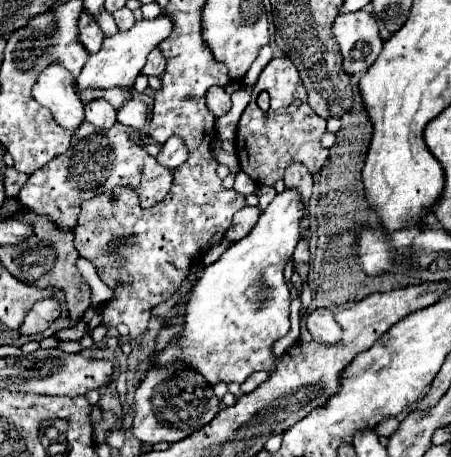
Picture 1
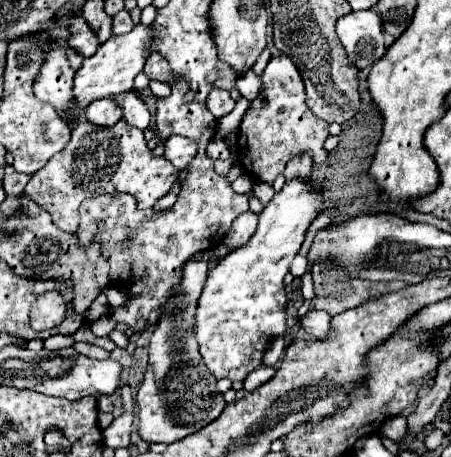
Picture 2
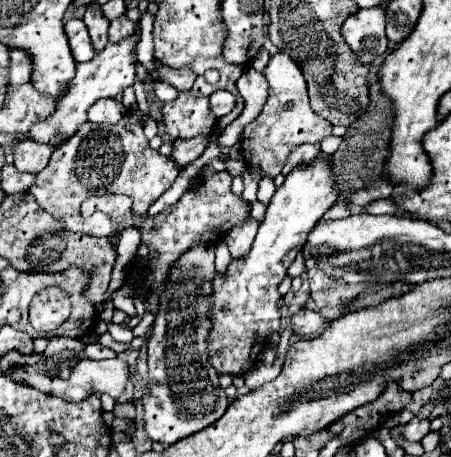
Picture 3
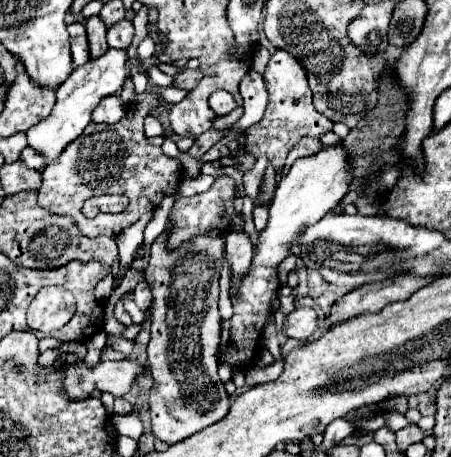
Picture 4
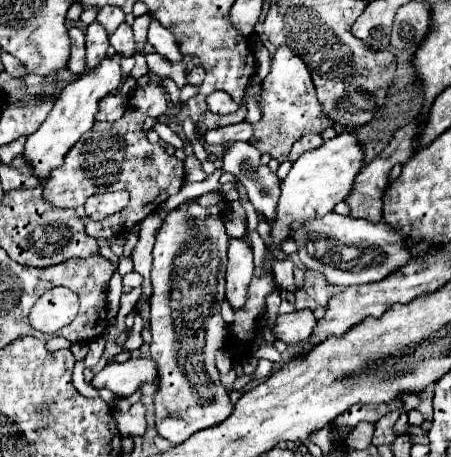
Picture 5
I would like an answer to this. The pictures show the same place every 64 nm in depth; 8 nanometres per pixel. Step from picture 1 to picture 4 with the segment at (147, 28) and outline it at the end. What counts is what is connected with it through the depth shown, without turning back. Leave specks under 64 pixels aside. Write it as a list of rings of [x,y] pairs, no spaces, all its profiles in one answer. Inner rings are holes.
[[[110,48],[104,56],[76,68],[72,76],[68,76],[68,80],[64,80],[64,84],[56,90],[56,104],[50,116],[26,132],[28,146],[44,156],[44,166],[56,160],[56,156],[60,156],[60,152],[84,132],[84,128],[92,122],[92,110],[98,106],[98,102],[122,88],[126,82],[126,60],[126,50]]]

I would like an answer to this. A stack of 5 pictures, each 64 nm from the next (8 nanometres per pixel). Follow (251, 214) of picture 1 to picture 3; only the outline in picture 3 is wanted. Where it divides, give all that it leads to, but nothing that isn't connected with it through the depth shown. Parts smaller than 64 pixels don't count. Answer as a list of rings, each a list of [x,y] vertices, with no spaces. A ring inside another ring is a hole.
[[[246,220],[246,222],[234,226],[234,228],[226,234],[224,242],[226,242],[232,258],[238,260],[238,258],[244,258],[244,256],[248,254],[248,248],[252,246],[252,240],[254,240],[254,236],[256,236],[256,230],[258,230],[258,222],[256,222],[256,220],[250,220],[250,222]]]

